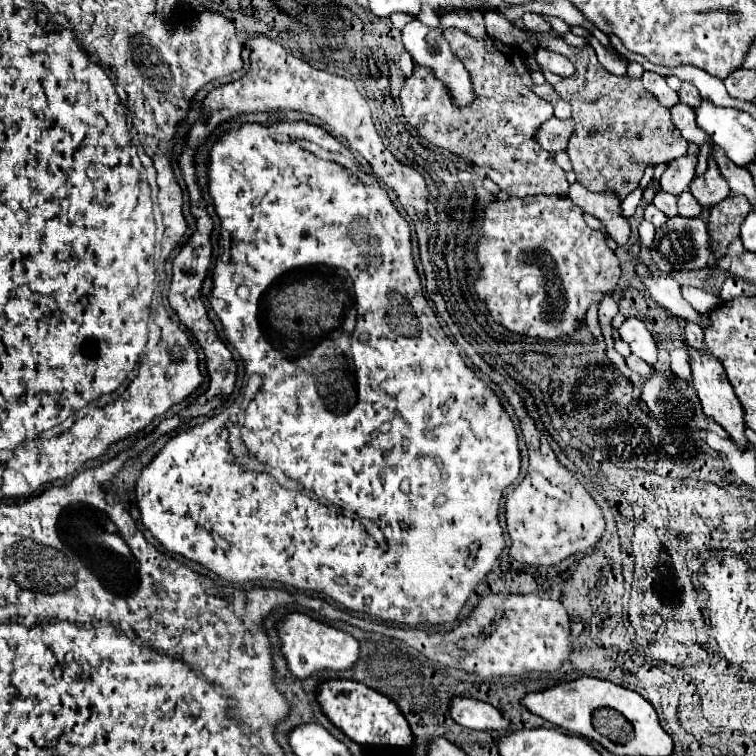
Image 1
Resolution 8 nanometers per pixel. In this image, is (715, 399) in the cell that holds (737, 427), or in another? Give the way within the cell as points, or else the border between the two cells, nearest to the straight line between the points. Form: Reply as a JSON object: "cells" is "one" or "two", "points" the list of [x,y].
{"cells":"one","points":[[730,424],[718,402]]}

